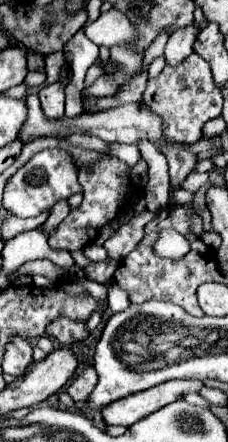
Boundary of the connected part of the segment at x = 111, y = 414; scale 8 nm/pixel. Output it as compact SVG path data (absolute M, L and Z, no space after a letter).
M169 380L165 384L157 384L157 388L149 388L139 392L137 396L127 396L125 400L117 400L103 408L103 418L107 424L123 424L131 426L151 412L183 398L187 392L199 392L203 382L197 380Z

